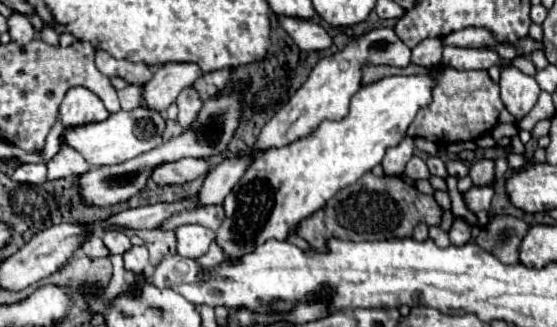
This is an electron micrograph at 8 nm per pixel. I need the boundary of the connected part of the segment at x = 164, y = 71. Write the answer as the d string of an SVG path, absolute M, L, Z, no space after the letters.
M171 64L155 68L153 78L141 86L141 106L161 112L165 116L167 106L175 102L177 94L185 86L191 86L201 74L203 72L199 70L199 66L191 64Z

